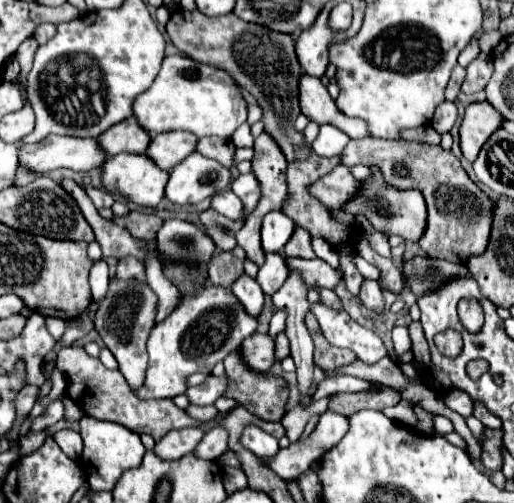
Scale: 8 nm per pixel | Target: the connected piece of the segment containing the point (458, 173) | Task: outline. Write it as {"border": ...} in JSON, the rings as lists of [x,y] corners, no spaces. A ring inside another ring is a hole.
{"border":[[[364,137],[360,141],[350,141],[340,159],[346,167],[378,167],[384,175],[384,181],[398,189],[422,191],[428,205],[428,227],[420,239],[420,247],[426,255],[452,263],[464,263],[470,255],[484,253],[492,227],[492,201],[478,189],[474,181],[470,181],[452,151],[446,151],[440,145],[404,139],[390,141]]]}

